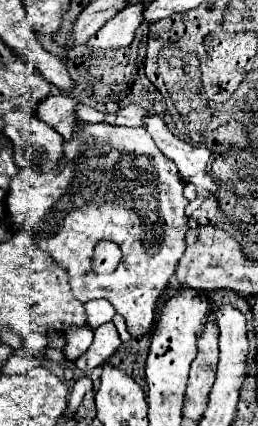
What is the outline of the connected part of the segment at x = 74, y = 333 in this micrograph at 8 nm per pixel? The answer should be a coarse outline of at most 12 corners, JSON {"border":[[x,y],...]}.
{"border":[[88,326],[66,332],[63,353],[76,360],[92,343]]}

